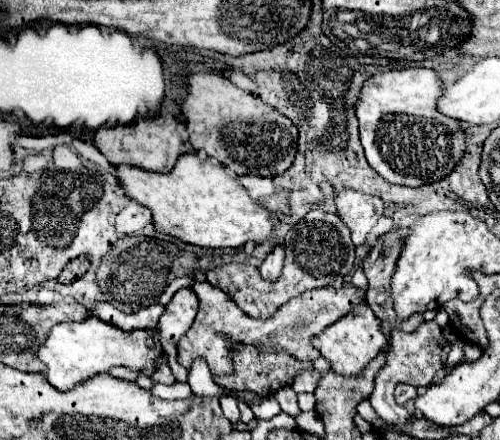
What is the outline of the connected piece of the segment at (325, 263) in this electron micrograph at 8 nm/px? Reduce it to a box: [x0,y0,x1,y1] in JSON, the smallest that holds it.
[207,211,355,319]

